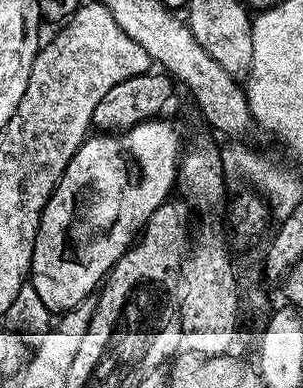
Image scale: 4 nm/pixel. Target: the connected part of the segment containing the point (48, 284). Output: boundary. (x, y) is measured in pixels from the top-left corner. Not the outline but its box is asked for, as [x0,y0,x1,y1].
[30,120,182,311]

